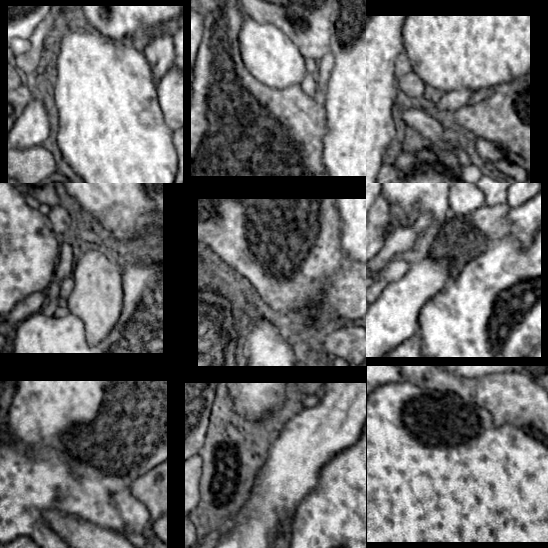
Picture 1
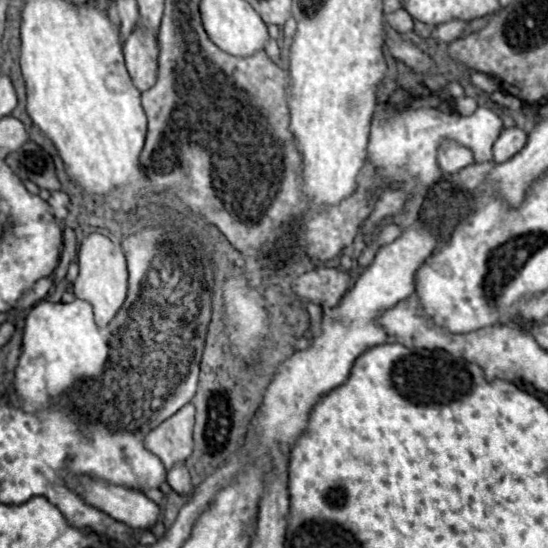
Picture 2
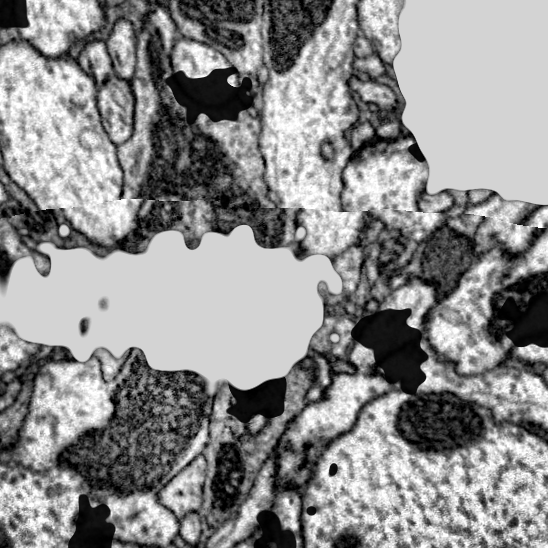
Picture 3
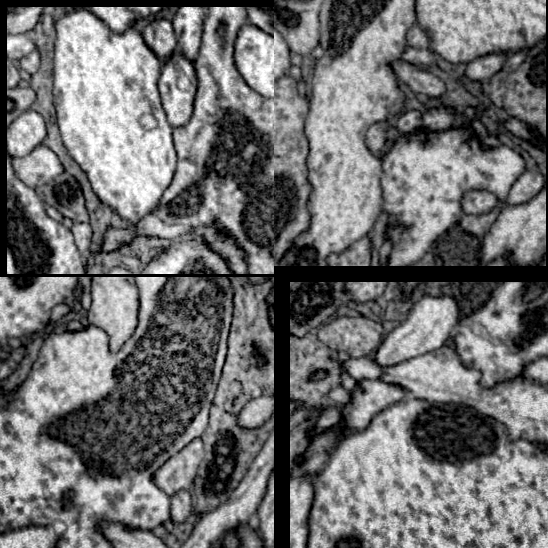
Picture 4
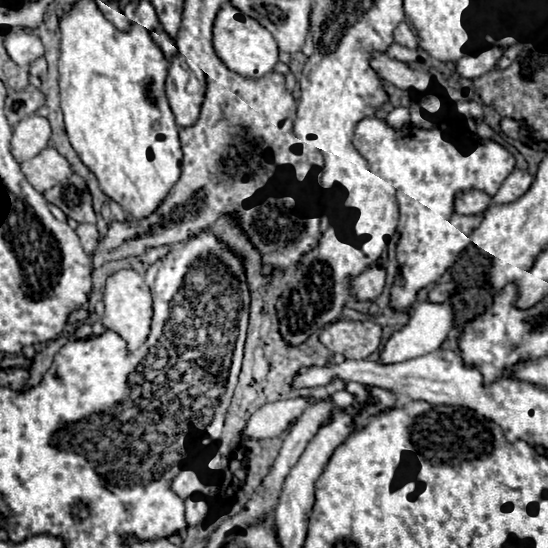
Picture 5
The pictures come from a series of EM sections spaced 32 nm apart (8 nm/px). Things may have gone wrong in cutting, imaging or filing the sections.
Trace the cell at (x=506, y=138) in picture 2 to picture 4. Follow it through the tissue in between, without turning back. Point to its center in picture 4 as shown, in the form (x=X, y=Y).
(x=531, y=183)

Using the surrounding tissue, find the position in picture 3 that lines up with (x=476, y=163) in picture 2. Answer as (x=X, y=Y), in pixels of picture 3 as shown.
(x=453, y=206)

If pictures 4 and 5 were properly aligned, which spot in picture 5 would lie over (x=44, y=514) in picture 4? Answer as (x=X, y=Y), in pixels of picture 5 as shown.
(x=58, y=521)

